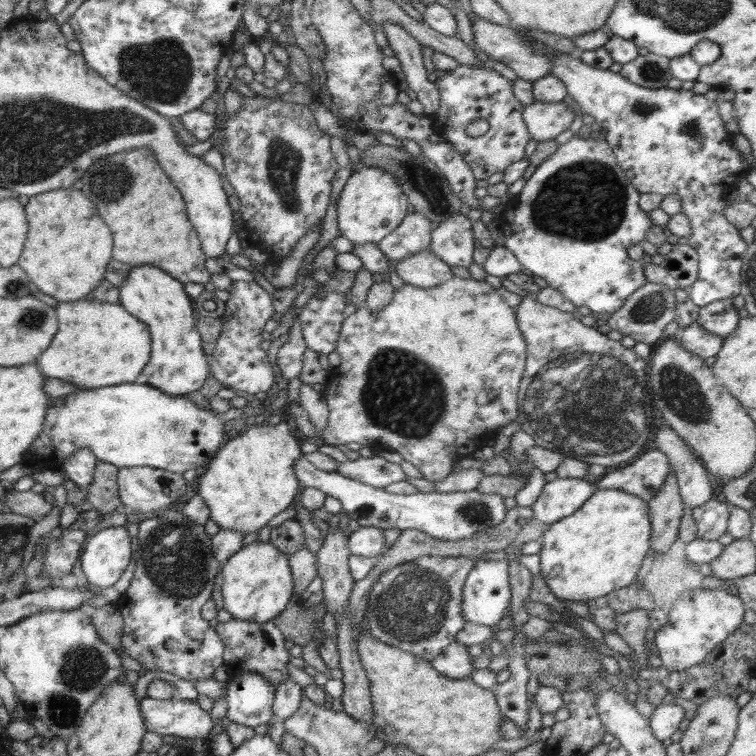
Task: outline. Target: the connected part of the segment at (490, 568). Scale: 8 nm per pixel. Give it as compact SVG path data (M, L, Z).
M480 558L476 562L473 570L470 570L466 584L462 589L462 614L466 622L474 624L484 624L484 626L494 627L496 624L503 624L506 608L510 604L511 585L510 572L507 561L502 558L492 558L487 561Z

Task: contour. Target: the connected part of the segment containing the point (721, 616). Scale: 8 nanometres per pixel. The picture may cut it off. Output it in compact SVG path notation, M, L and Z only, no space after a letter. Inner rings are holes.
M726 589L684 591L667 612L666 624L655 632L657 654L669 672L682 672L700 664L714 648L744 623L745 604Z

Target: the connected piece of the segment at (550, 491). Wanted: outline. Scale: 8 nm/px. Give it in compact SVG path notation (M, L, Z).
M556 478L546 482L542 494L531 507L533 518L544 524L552 524L570 517L595 490L595 484L590 484L584 478Z

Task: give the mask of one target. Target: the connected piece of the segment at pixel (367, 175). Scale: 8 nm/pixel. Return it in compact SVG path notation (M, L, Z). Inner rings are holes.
M364 166L354 171L345 183L337 201L340 234L353 245L379 244L391 234L408 214L408 197L393 174L375 166Z

